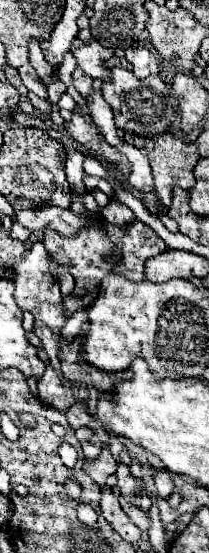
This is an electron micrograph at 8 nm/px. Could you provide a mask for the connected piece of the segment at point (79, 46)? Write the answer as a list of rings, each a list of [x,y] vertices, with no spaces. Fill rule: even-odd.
[[[76,37],[72,41],[72,55],[76,57],[78,65],[82,67],[82,71],[94,79],[102,79],[108,81],[108,69],[102,65],[102,61],[110,59],[114,55],[114,49],[102,47],[98,41],[82,41],[80,37]]]

